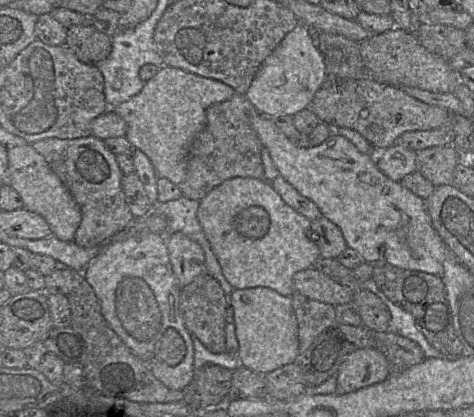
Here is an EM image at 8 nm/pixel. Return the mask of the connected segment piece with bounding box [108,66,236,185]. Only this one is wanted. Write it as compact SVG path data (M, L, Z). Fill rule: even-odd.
M164 66L145 82L137 95L108 109L113 109L126 122L125 138L133 149L141 150L149 158L158 177L178 185L186 177L191 146L206 126L208 108L230 99L235 93L232 87L219 80Z

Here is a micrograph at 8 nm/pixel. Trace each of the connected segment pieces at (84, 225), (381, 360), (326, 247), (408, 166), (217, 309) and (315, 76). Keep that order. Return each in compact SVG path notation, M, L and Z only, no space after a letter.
M89 135L76 139L48 138L31 144L68 189L80 208L82 219L74 241L81 247L101 247L134 219L122 189L123 173L103 140Z
M358 349L340 364L336 394L344 395L380 383L391 374L391 361L381 350Z
M324 216L310 222L308 231L319 234L316 244L320 251L320 257L337 259L347 248L341 230Z
M393 144L376 156L378 169L393 181L417 170L417 152L401 144Z
M203 273L180 290L179 310L191 336L196 337L210 352L226 352L225 318L229 297L219 283L209 274Z
M299 23L262 62L245 96L260 114L293 116L310 106L327 77L324 57L312 37L312 29Z

